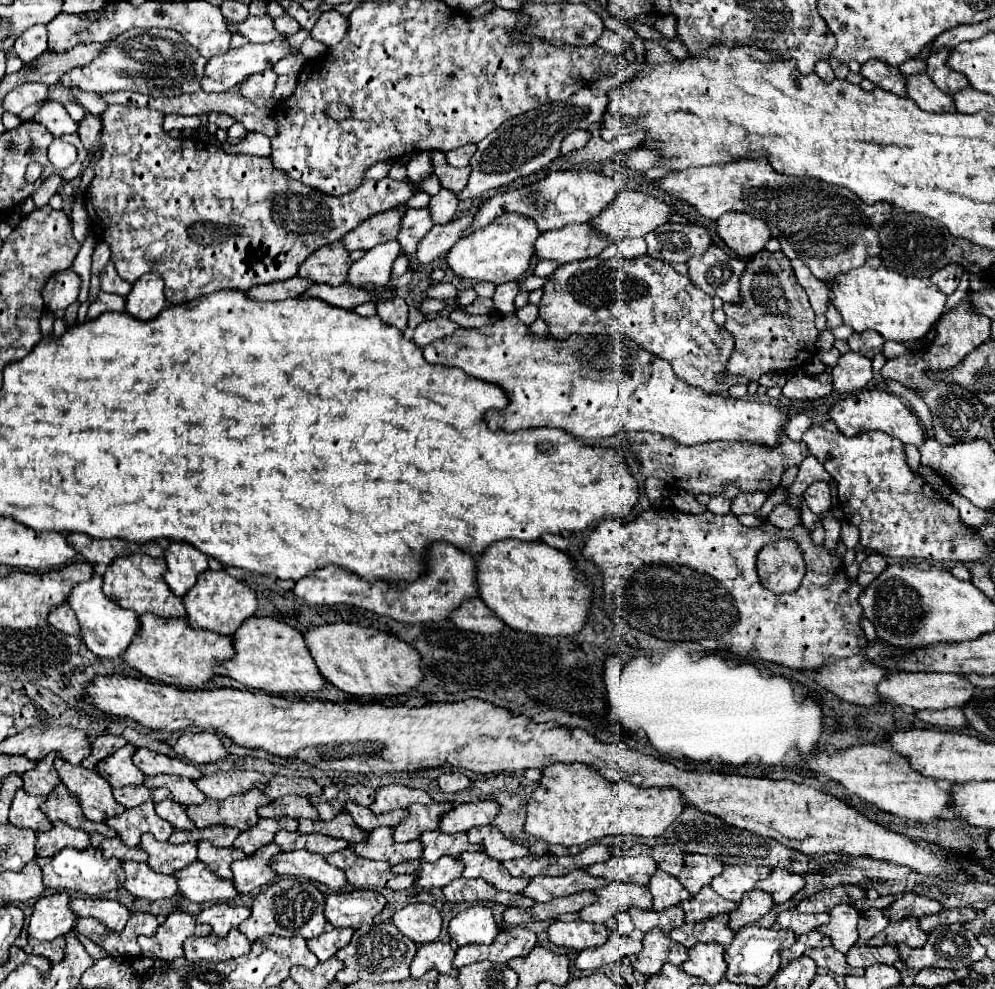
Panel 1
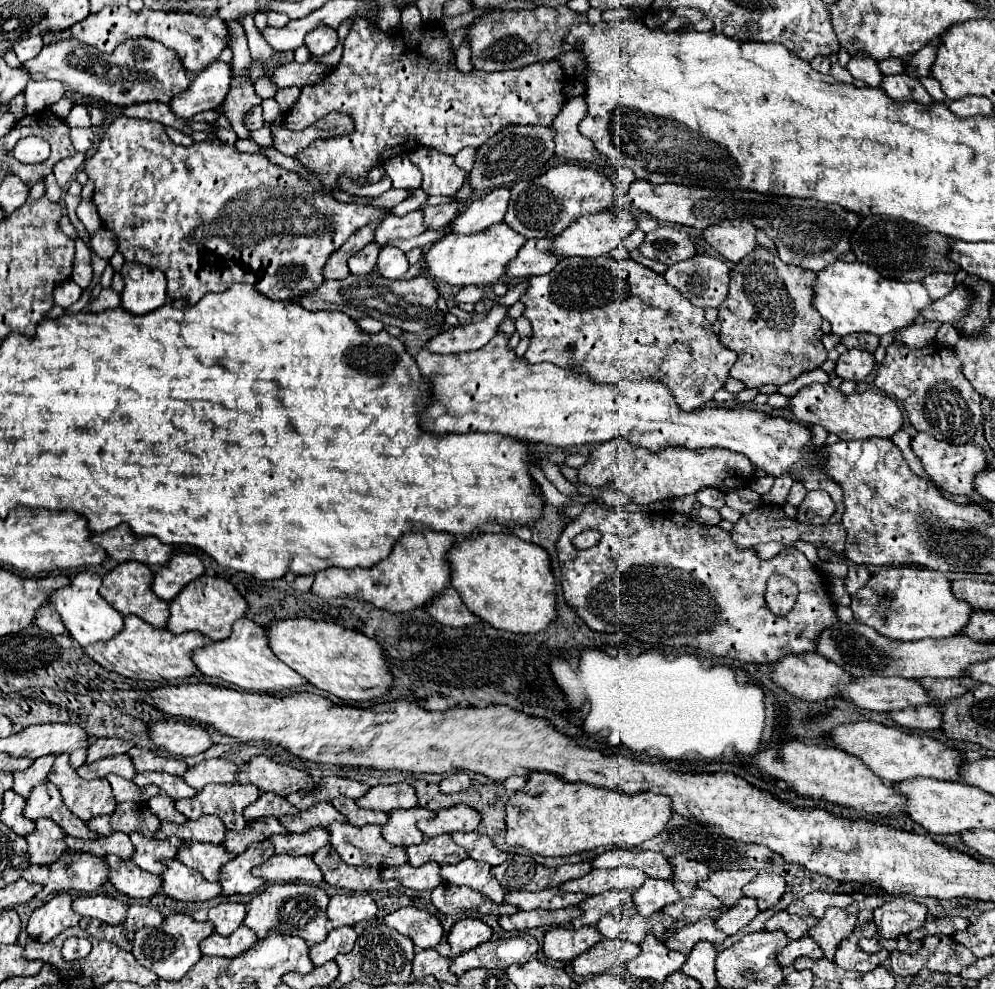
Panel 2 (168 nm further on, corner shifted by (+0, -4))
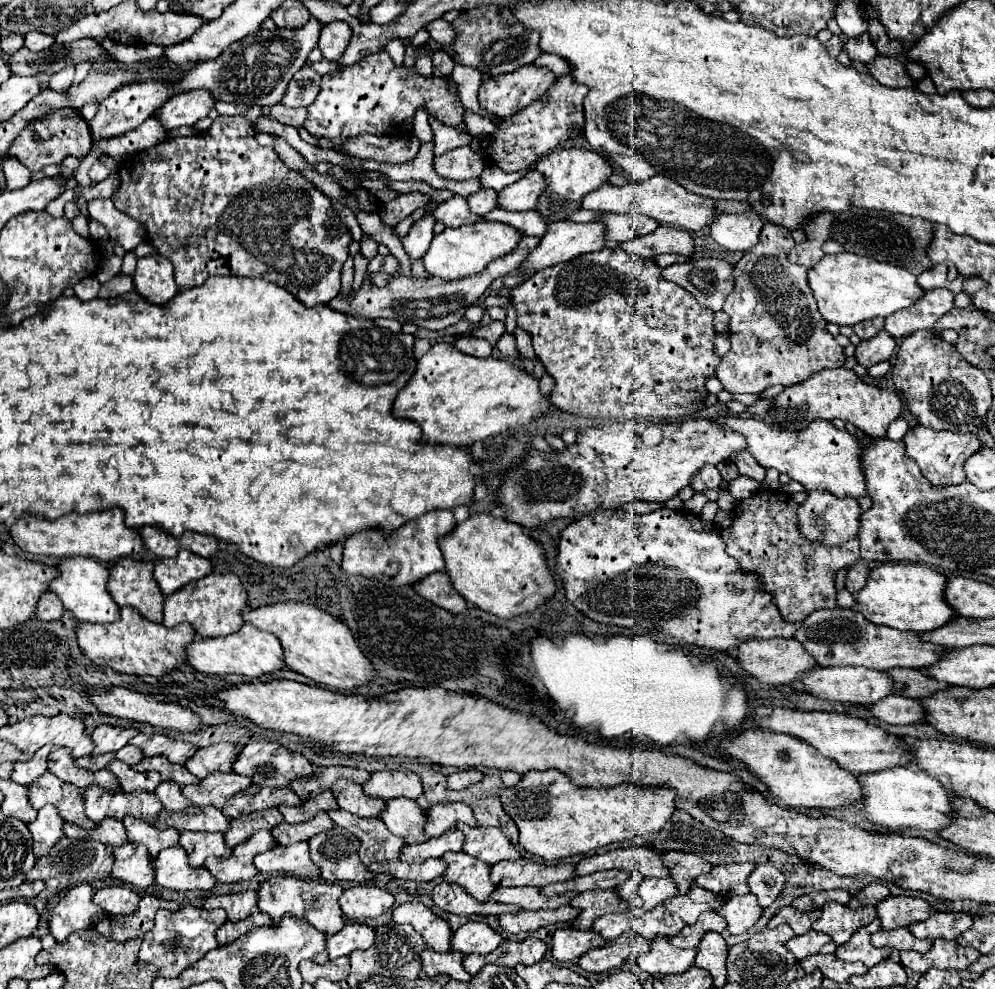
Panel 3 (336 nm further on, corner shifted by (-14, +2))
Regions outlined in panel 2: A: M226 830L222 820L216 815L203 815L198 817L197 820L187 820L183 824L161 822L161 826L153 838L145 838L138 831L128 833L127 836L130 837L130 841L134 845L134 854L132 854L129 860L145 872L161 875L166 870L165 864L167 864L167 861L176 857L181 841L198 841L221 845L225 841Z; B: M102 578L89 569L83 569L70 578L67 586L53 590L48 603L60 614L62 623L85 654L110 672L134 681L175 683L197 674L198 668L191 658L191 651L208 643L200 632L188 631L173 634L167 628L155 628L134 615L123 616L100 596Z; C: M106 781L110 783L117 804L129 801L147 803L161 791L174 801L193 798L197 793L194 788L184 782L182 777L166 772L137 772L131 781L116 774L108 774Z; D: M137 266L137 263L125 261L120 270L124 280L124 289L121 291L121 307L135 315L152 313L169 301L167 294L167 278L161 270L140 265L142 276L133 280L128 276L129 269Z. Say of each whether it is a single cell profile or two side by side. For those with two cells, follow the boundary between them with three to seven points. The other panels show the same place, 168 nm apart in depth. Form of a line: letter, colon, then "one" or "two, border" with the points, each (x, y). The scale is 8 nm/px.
A: two, border (154, 837), (164, 839), (168, 836), (176, 836), (180, 841)
B: two, border (123, 616), (122, 627), (115, 634), (106, 640), (96, 641), (83, 647)
C: two, border (131, 781), (139, 786), (154, 784), (160, 791)
D: one

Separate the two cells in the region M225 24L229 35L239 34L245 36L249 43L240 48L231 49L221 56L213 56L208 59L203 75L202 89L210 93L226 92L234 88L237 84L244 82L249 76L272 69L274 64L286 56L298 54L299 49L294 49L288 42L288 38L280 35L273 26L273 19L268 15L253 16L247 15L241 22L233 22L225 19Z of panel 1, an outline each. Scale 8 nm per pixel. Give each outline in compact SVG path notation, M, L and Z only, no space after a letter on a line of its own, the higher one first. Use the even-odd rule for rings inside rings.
M247 15L247 18L241 22L225 19L225 24L230 36L232 34L245 36L249 43L273 42L282 36L274 29L273 19L268 15Z
M281 36L273 42L266 43L248 43L240 48L231 49L221 56L213 56L208 59L203 75L202 89L210 93L226 92L234 88L237 84L244 82L249 76L263 72L263 70L272 69L274 64L286 56L298 54L299 49L294 49L288 42L288 38Z

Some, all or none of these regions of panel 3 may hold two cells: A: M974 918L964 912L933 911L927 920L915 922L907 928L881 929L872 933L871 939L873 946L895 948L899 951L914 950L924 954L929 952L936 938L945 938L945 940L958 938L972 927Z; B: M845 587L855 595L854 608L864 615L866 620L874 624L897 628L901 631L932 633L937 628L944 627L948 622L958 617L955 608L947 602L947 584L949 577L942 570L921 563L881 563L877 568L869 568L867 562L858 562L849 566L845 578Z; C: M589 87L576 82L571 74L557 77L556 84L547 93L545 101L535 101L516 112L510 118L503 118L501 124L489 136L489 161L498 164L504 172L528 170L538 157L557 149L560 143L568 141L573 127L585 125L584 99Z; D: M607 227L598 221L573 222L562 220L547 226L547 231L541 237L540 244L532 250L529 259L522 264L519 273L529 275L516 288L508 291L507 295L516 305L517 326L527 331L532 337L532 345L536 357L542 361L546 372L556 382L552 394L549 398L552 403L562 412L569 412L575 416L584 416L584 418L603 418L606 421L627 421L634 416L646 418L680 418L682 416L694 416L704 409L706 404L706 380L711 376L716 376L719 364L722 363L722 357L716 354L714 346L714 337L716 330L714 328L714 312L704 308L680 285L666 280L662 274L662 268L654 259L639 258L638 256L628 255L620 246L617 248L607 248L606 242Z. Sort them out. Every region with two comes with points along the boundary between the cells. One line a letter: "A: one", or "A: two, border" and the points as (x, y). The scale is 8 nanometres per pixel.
A: two, border (908, 927), (917, 937), (927, 937), (932, 941)
B: two, border (871, 569), (865, 583), (856, 595)
C: one
D: two, border (605, 247), (540, 268), (529, 275)

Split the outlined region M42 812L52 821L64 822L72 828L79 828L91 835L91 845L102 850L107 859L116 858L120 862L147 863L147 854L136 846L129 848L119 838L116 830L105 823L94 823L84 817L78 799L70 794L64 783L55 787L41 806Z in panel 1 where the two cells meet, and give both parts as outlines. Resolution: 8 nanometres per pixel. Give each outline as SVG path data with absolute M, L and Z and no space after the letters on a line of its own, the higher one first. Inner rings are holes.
M60 783L46 797L41 809L50 820L64 822L64 824L72 828L79 828L89 832L90 835L99 834L106 838L119 837L118 832L108 827L105 823L94 823L84 817L78 799L70 794L70 791L66 789L64 783Z
M93 834L91 835L91 845L102 850L102 854L107 859L116 858L122 863L127 861L147 863L147 854L142 848L139 846L129 848L122 843L119 837L106 838L103 835Z

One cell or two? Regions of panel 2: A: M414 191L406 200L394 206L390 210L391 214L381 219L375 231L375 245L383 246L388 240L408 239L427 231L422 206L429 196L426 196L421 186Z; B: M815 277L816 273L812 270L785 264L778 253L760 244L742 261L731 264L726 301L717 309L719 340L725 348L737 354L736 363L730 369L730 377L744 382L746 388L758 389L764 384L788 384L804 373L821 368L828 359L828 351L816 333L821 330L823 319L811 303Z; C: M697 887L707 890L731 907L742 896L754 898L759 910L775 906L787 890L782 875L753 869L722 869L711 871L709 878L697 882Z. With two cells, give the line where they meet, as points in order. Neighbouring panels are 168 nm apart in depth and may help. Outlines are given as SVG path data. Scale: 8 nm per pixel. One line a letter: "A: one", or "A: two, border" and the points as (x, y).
A: two, border (421, 209), (414, 209), (401, 217), (393, 213), (391, 214)
B: one
C: two, border (758, 871), (741, 889), (743, 895)

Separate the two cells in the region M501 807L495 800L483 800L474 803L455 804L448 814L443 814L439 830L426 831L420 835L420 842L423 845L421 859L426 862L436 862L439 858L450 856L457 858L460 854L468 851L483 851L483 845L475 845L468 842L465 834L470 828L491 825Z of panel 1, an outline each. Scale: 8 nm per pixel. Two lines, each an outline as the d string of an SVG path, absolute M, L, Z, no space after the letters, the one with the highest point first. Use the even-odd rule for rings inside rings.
M495 800L455 804L448 814L443 814L440 831L443 834L468 832L470 828L491 825L501 807Z
M440 830L426 831L420 835L419 840L423 845L421 859L430 863L444 856L457 858L464 852L484 850L483 845L468 842L465 832L448 835Z

